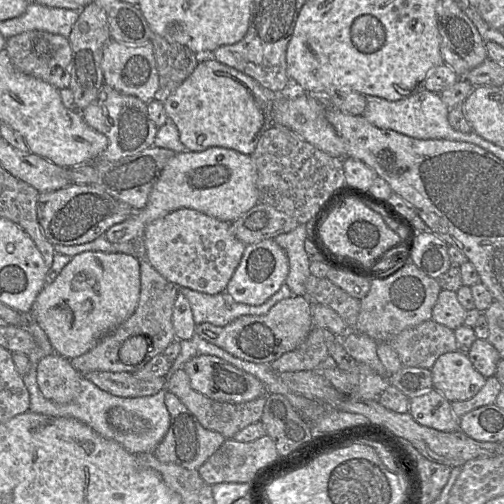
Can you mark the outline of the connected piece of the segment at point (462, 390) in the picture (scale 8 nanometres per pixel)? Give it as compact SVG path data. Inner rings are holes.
M460 351L441 355L430 370L433 389L450 403L471 399L486 382L486 378L474 368L467 354Z

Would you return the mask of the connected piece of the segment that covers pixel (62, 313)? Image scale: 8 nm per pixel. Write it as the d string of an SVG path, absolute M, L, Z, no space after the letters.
M85 251L73 256L60 274L54 280L47 282L29 313L45 331L59 355L74 359L88 352L106 334L116 329L134 313L141 288L140 264L141 260L134 254Z

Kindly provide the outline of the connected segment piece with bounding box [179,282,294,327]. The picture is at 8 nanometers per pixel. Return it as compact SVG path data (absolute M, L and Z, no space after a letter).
M285 282L272 297L259 306L237 303L226 291L209 295L182 287L179 288L179 293L190 302L196 326L207 322L220 327L241 316L265 315L279 301L294 296Z

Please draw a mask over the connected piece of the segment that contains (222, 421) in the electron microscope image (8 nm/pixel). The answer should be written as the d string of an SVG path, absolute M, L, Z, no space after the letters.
M179 369L171 375L167 374L166 377L166 389L168 392L177 396L204 428L220 433L225 439L233 438L242 429L250 424L259 422L261 419L267 400L266 396L244 403L220 402L195 391L191 387L189 376L183 369Z

